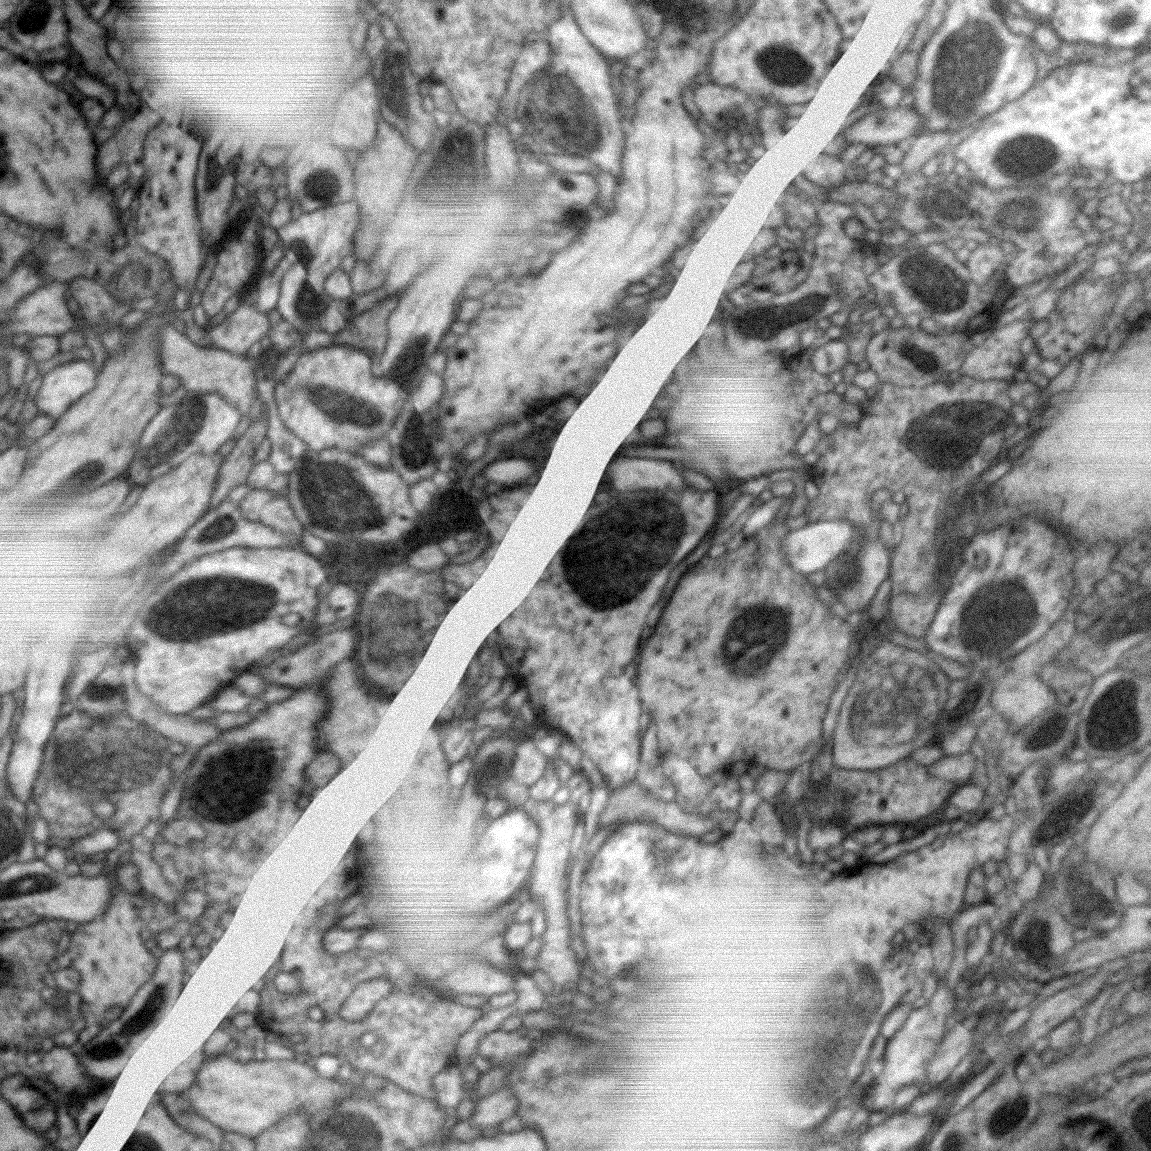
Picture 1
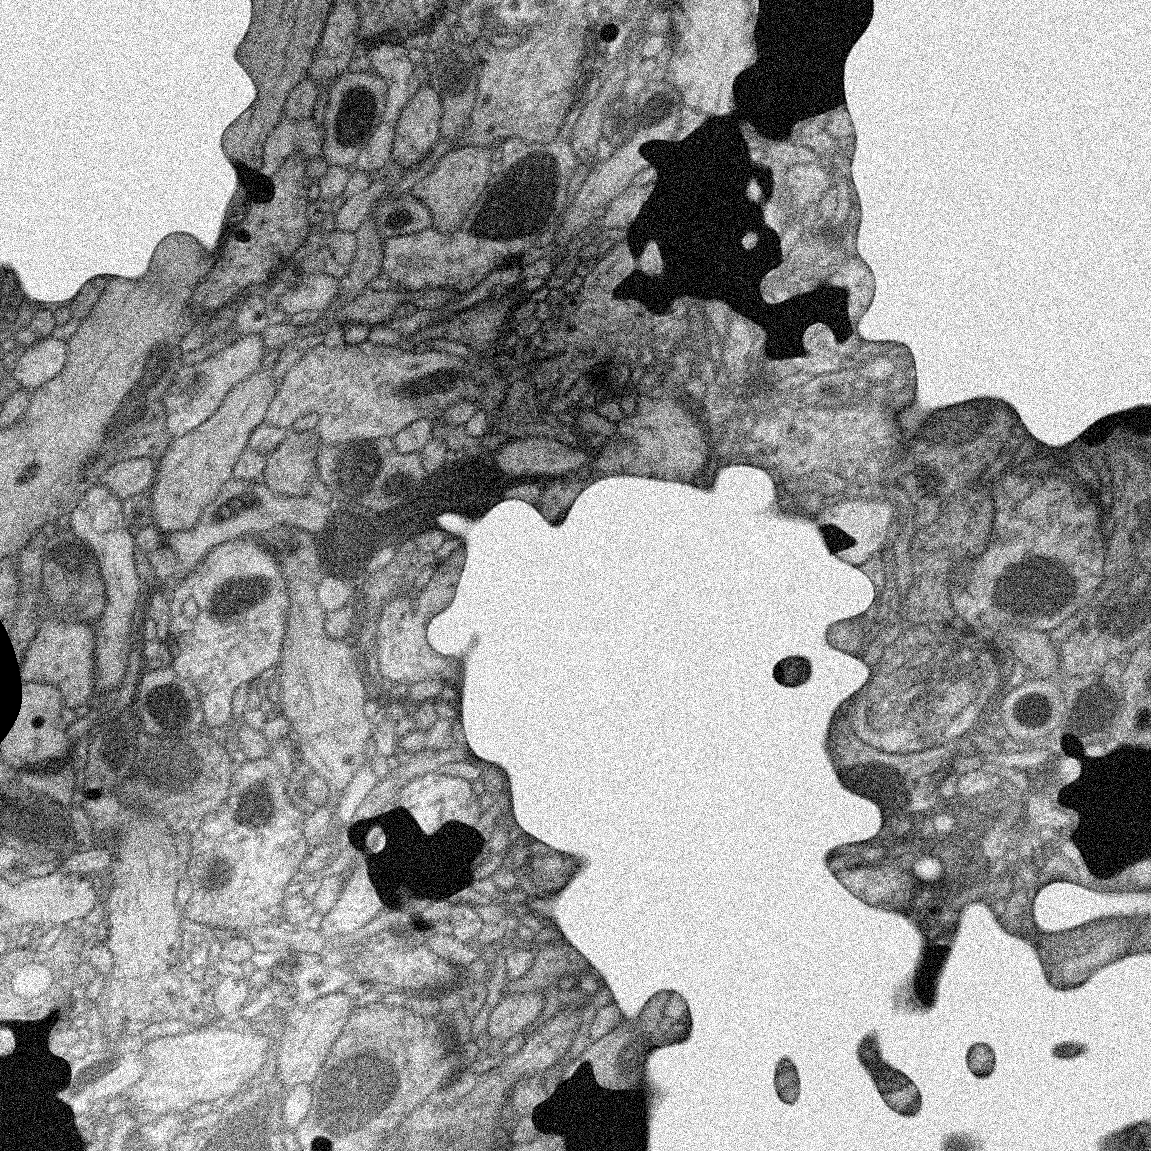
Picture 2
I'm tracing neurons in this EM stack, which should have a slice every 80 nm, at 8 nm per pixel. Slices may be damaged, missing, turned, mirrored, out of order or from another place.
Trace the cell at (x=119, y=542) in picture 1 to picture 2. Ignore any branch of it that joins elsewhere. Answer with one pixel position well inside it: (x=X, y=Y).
(x=190, y=477)

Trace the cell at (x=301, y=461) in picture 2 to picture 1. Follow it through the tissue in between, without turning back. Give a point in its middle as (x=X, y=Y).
(x=261, y=506)

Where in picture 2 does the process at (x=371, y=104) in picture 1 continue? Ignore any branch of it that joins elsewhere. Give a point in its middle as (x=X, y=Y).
(x=418, y=129)

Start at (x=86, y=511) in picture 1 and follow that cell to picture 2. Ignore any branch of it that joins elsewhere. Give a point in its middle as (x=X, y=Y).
(x=134, y=477)

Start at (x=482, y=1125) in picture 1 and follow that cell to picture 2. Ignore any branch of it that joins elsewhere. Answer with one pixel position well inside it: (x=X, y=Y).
(x=513, y=1014)

